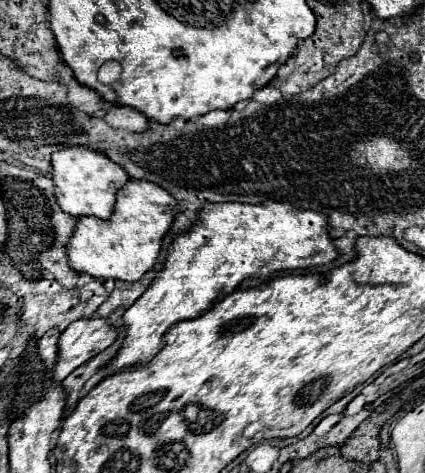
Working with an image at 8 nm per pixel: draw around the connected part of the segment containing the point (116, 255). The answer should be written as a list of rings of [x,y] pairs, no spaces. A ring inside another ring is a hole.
[[[128,180],[126,186],[118,190],[114,212],[108,220],[94,220],[94,218],[80,218],[74,226],[72,238],[66,244],[66,256],[70,262],[70,268],[78,274],[88,274],[94,280],[124,280],[124,282],[136,282],[140,280],[156,262],[162,238],[170,224],[174,222],[174,204],[176,200],[166,194],[156,184],[150,184],[146,180]]]

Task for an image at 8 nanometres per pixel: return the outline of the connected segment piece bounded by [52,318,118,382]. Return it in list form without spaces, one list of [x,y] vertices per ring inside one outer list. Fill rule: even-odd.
[[[86,318],[70,324],[58,342],[58,364],[54,368],[54,382],[62,382],[70,372],[106,350],[118,338],[116,330],[106,318]]]

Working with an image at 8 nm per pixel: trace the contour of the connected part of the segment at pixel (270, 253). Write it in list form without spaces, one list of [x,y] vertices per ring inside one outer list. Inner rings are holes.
[[[224,202],[224,204],[206,204],[202,212],[198,212],[198,220],[176,240],[172,240],[172,248],[168,250],[164,268],[158,272],[150,288],[128,308],[124,314],[124,324],[128,336],[124,346],[120,348],[118,356],[106,366],[110,374],[142,364],[150,360],[162,346],[164,346],[164,332],[180,320],[196,318],[212,308],[224,294],[234,292],[238,284],[250,276],[270,276],[280,270],[298,270],[298,268],[312,268],[330,264],[340,256],[338,248],[332,244],[328,234],[328,218],[304,208],[294,208],[292,204],[282,202],[266,202],[266,204],[238,204],[238,202]]]

